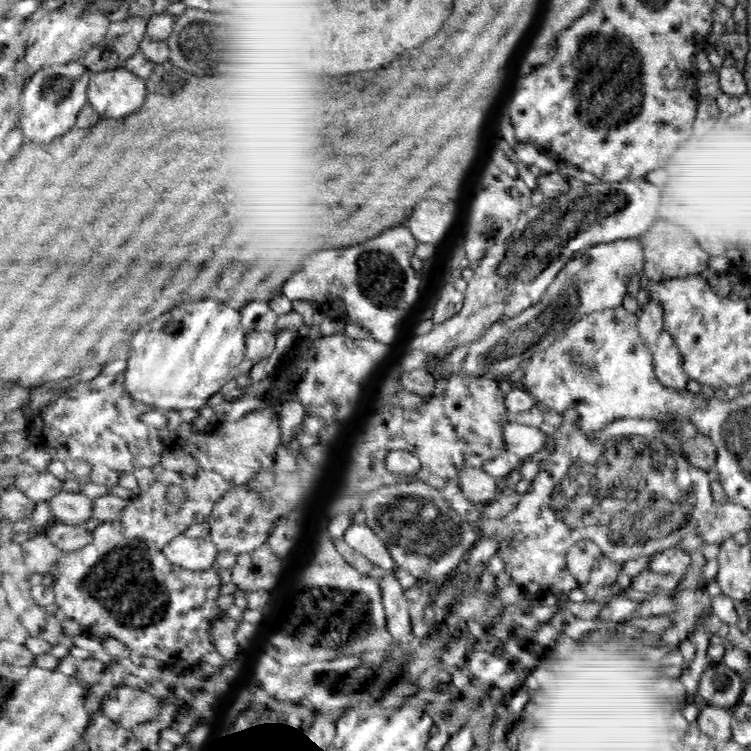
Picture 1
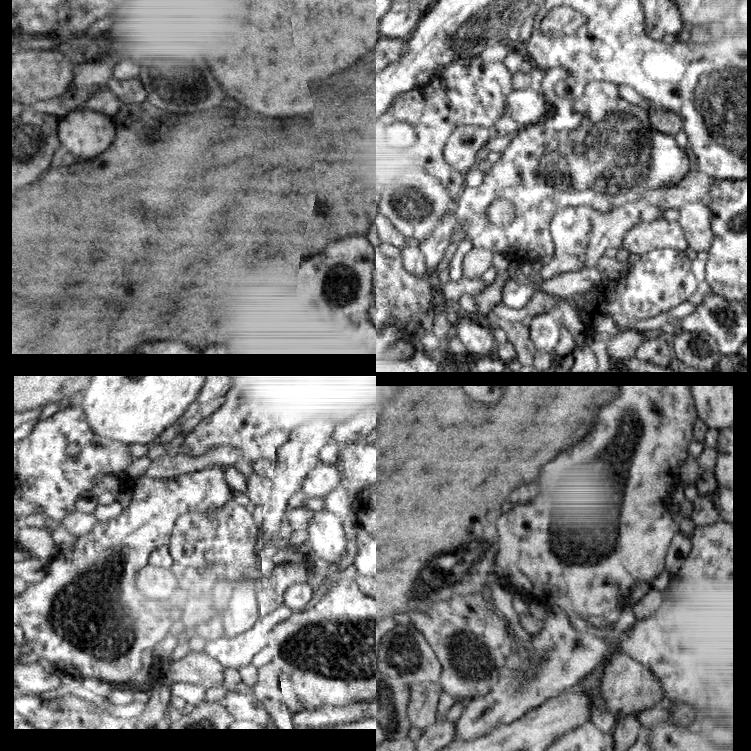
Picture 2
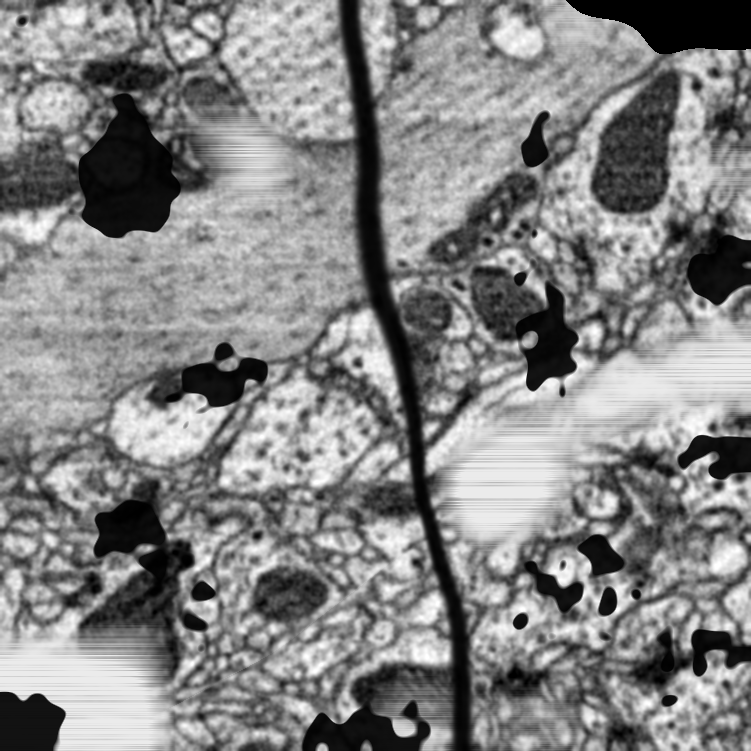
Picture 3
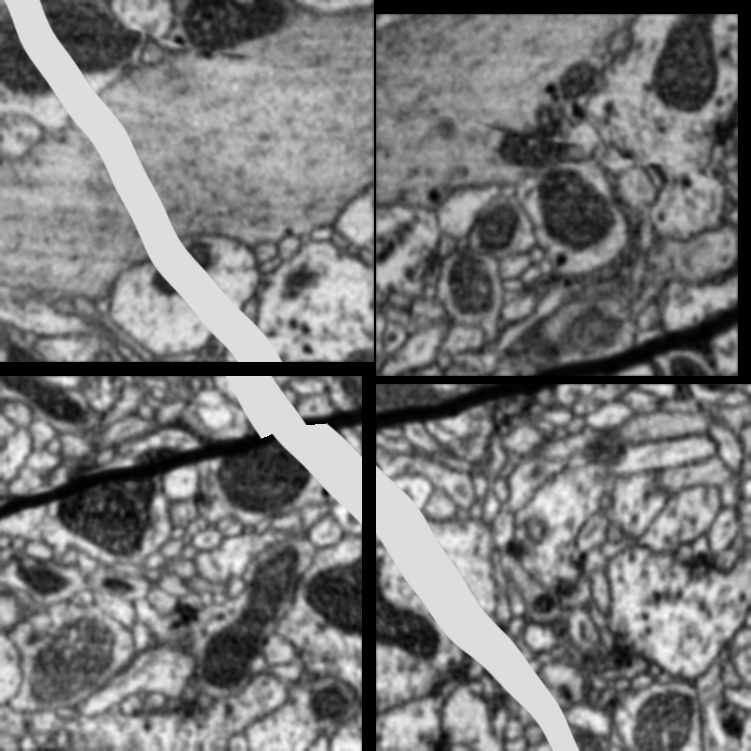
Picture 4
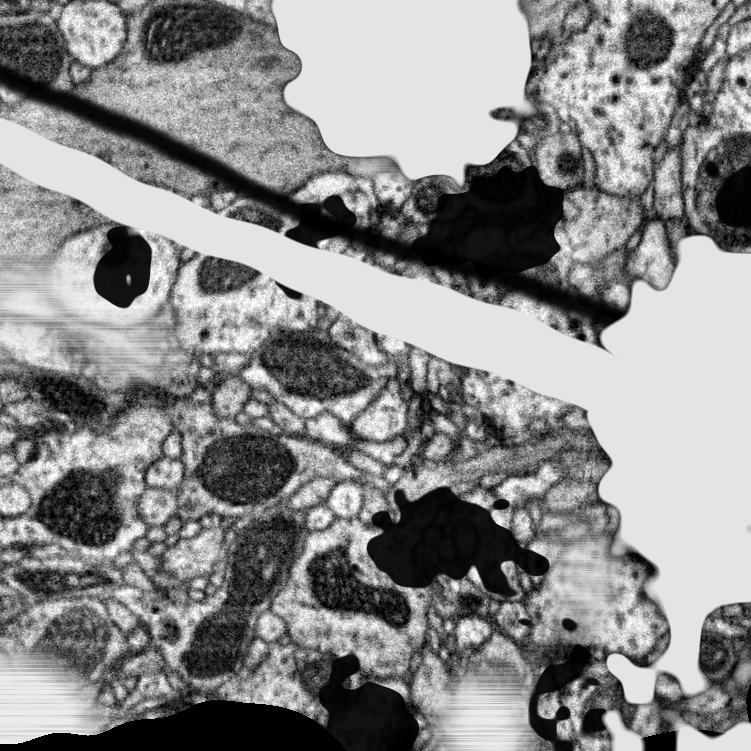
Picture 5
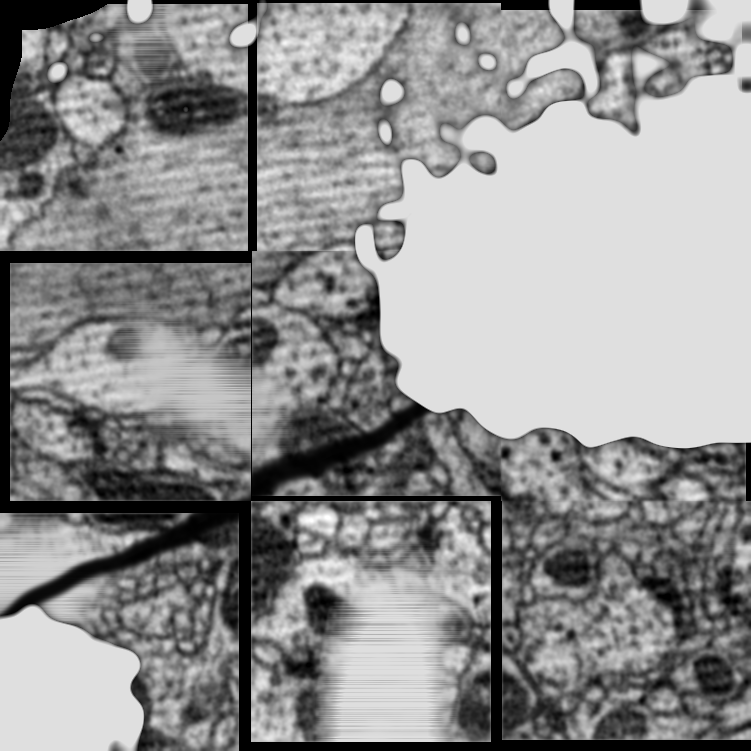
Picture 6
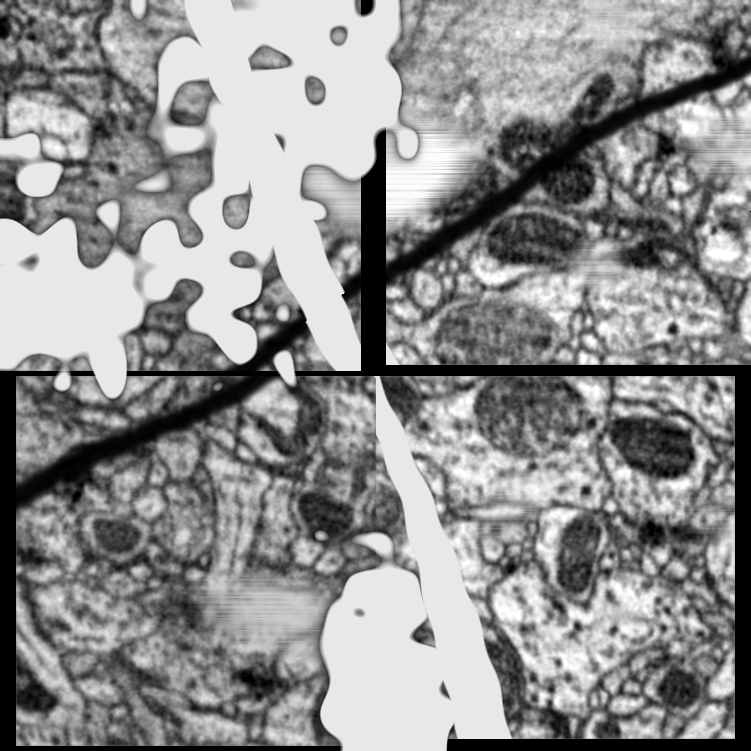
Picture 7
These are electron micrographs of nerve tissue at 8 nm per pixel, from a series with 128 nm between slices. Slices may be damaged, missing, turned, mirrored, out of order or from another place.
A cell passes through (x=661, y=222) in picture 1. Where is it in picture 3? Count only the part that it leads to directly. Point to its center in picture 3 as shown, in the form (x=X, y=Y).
(x=668, y=321)

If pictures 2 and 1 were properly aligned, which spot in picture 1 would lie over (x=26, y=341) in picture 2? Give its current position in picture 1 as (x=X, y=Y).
(x=52, y=303)

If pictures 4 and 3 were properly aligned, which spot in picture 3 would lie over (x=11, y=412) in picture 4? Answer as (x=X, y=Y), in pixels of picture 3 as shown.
(x=10, y=521)

